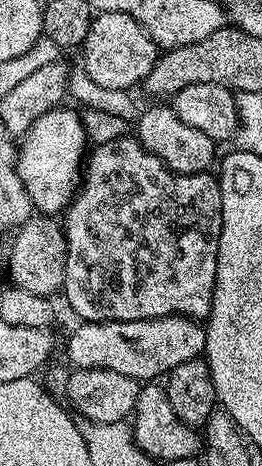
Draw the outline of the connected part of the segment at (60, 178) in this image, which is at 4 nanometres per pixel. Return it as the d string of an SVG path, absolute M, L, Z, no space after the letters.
M60 106L41 114L17 148L19 177L29 194L32 209L39 214L62 213L79 191L89 141L82 115L78 111L75 113L74 107L67 107Z

